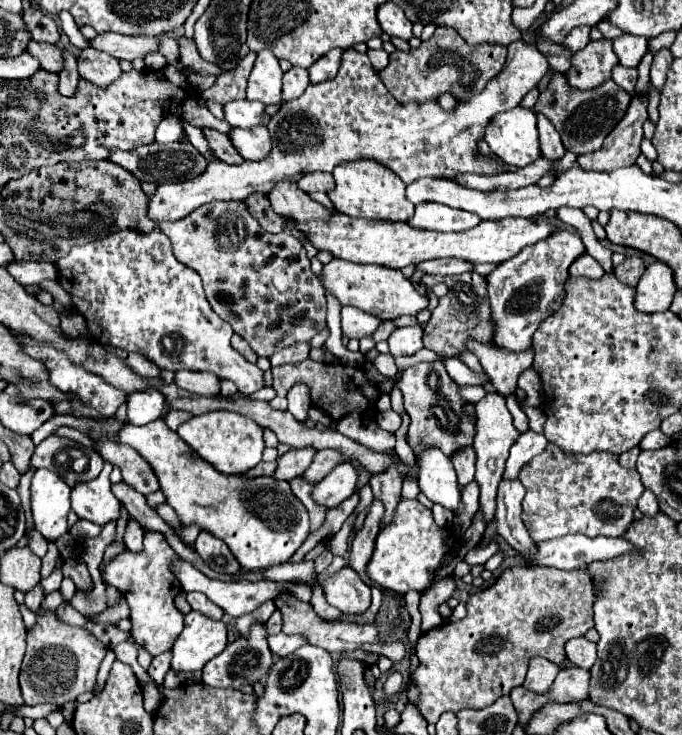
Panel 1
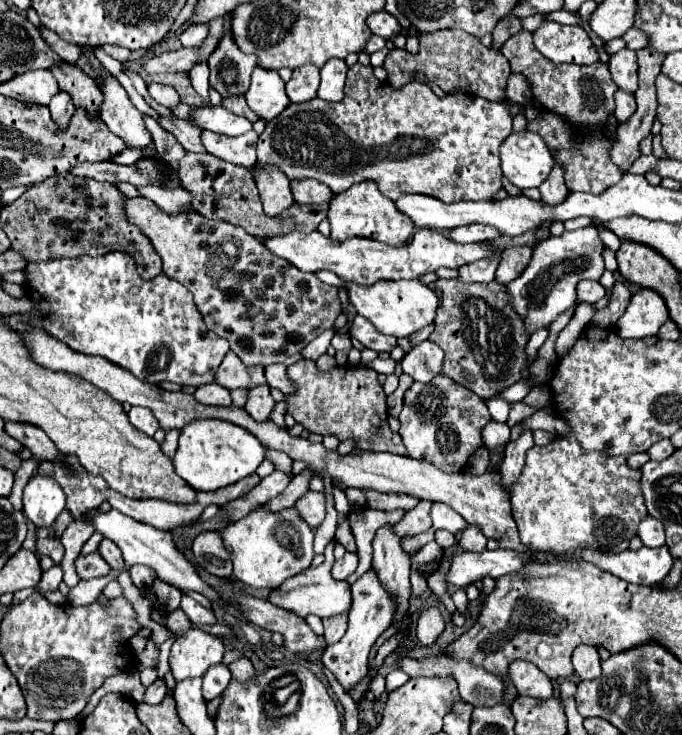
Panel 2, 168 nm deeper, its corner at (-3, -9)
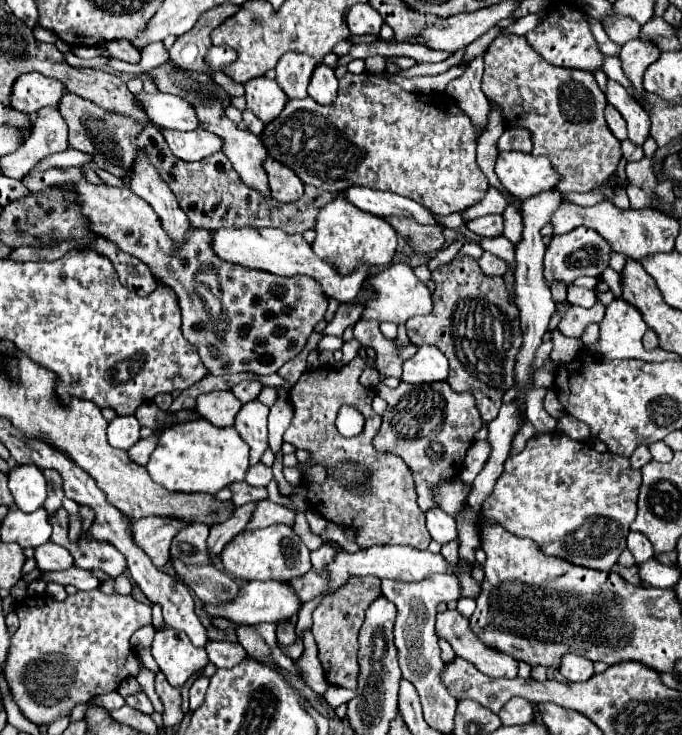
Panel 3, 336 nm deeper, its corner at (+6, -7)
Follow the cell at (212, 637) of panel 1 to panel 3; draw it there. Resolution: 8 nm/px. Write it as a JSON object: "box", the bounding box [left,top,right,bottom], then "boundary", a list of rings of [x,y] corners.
{"box":[151,629,209,687],"boundary":[[[175,629],[157,631],[151,643],[151,653],[173,687],[183,687],[193,673],[209,663],[205,649],[195,647],[187,635]]]}

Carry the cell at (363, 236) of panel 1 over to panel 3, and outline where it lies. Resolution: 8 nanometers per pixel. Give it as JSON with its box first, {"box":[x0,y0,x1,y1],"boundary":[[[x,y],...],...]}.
{"box":[211,227,369,303],"boundary":[[[231,227],[231,229],[215,229],[211,231],[211,249],[213,253],[223,259],[231,261],[233,265],[243,265],[245,269],[259,269],[281,277],[295,277],[307,275],[319,281],[323,295],[327,299],[337,299],[339,303],[353,301],[361,289],[363,279],[369,275],[367,267],[355,269],[351,275],[335,273],[335,267],[327,261],[321,261],[311,251],[311,245],[301,235],[289,235],[283,229],[255,229],[255,227]]]}

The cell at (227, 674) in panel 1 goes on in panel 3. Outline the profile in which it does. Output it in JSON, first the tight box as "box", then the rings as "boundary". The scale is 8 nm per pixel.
{"box":[189,677,209,711],"boundary":[[[199,677],[199,679],[195,679],[195,683],[191,685],[191,689],[189,689],[189,707],[191,707],[191,711],[195,711],[195,709],[203,703],[207,685],[209,685],[209,679],[207,679],[207,677]]]}

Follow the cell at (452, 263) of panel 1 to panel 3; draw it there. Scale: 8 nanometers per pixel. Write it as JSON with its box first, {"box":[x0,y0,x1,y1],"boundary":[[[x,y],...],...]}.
{"box":[477,253,511,275],"boundary":[[[483,253],[483,257],[477,263],[485,275],[505,275],[511,269],[509,263],[505,263],[503,259],[499,259],[491,253]]]}

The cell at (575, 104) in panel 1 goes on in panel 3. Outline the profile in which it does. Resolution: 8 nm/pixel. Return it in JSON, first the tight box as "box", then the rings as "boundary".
{"box":[497,129,531,153],"boundary":[[[507,129],[497,143],[499,151],[521,151],[529,153],[531,151],[531,139],[527,129]]]}

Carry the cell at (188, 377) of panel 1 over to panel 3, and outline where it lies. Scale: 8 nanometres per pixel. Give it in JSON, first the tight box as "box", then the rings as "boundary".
{"box":[197,391,243,427],"boundary":[[[231,391],[203,393],[197,399],[197,413],[215,427],[231,427],[235,423],[235,413],[239,413],[241,405],[243,403]]]}

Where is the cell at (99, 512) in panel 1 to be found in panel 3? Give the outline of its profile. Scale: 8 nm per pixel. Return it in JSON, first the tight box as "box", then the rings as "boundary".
{"box":[1,507,51,547],"boundary":[[[11,507],[1,521],[1,541],[11,541],[21,547],[39,547],[51,537],[47,511],[41,507],[35,513],[23,513]]]}

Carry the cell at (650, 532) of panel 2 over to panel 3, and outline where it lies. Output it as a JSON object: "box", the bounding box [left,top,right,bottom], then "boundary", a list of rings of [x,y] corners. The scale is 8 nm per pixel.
{"box":[627,531,655,565],"boundary":[[[631,531],[629,537],[627,537],[627,549],[633,553],[637,565],[655,555],[655,549],[653,549],[651,541],[643,533],[635,533],[635,531]]]}

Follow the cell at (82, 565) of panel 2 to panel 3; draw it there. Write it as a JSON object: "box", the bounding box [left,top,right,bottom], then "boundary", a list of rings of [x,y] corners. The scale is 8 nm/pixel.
{"box":[35,543,73,573],"boundary":[[[43,543],[35,549],[35,563],[37,569],[49,573],[49,571],[63,571],[73,567],[73,557],[67,553],[67,549],[61,549],[55,543]]]}

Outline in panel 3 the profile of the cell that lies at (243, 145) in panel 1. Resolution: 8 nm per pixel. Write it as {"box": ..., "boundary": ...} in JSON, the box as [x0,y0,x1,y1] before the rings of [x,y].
{"box":[161,129,221,161],"boundary":[[[161,129],[171,153],[183,161],[199,161],[211,153],[221,151],[221,139],[205,129],[179,133],[175,129]]]}

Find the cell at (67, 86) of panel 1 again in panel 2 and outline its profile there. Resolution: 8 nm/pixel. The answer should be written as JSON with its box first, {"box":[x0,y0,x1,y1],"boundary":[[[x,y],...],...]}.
{"box":[50,91,74,129],"boundary":[[[58,91],[54,97],[52,97],[52,103],[50,103],[50,113],[52,113],[52,119],[56,121],[56,125],[60,129],[64,129],[68,125],[68,119],[74,115],[74,103],[72,103],[72,97],[66,93],[66,91]]]}

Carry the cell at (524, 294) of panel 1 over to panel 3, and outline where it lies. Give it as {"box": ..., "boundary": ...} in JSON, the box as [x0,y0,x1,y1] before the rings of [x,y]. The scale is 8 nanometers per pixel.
{"box":[545,227,613,285],"boundary":[[[579,227],[565,235],[557,235],[551,239],[551,245],[547,247],[547,253],[545,253],[545,279],[547,283],[557,279],[569,285],[573,279],[581,275],[599,277],[609,267],[611,251],[613,251],[611,245],[607,245],[607,241],[589,227]]]}

